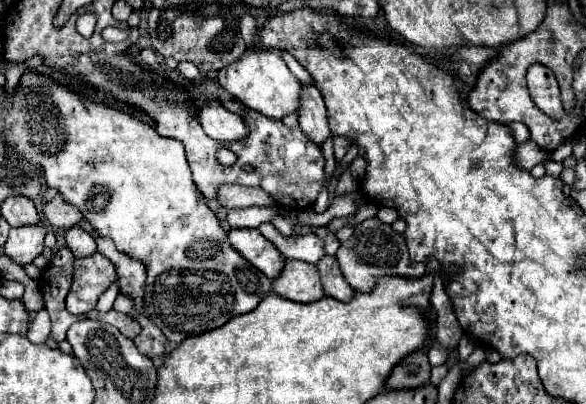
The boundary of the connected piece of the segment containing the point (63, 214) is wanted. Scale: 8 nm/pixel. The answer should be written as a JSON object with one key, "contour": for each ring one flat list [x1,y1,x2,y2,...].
{"contour":[[56,196,42,208,44,220,56,228,72,228,82,220,82,212,78,212,74,206,68,206,62,196]]}

